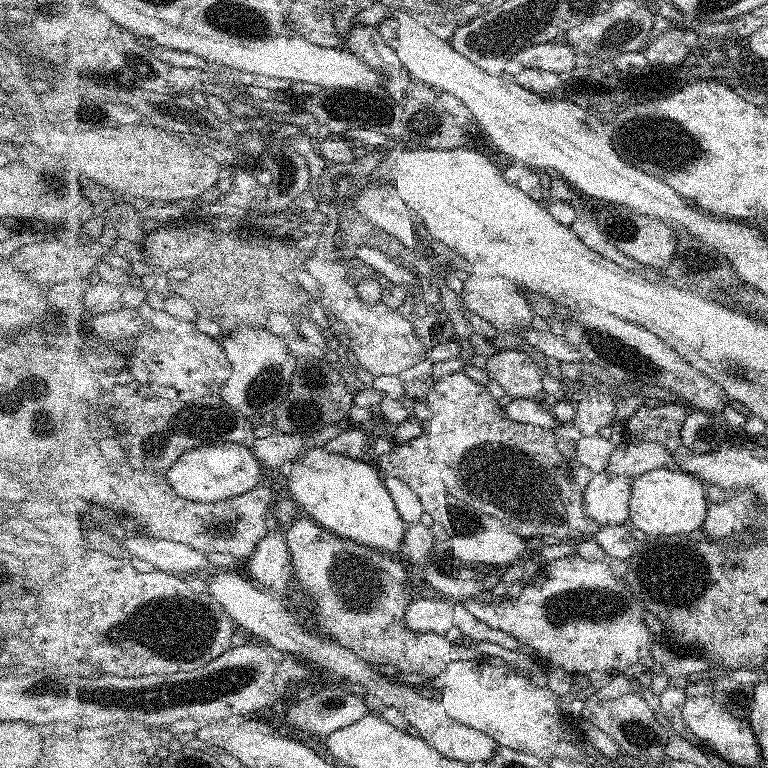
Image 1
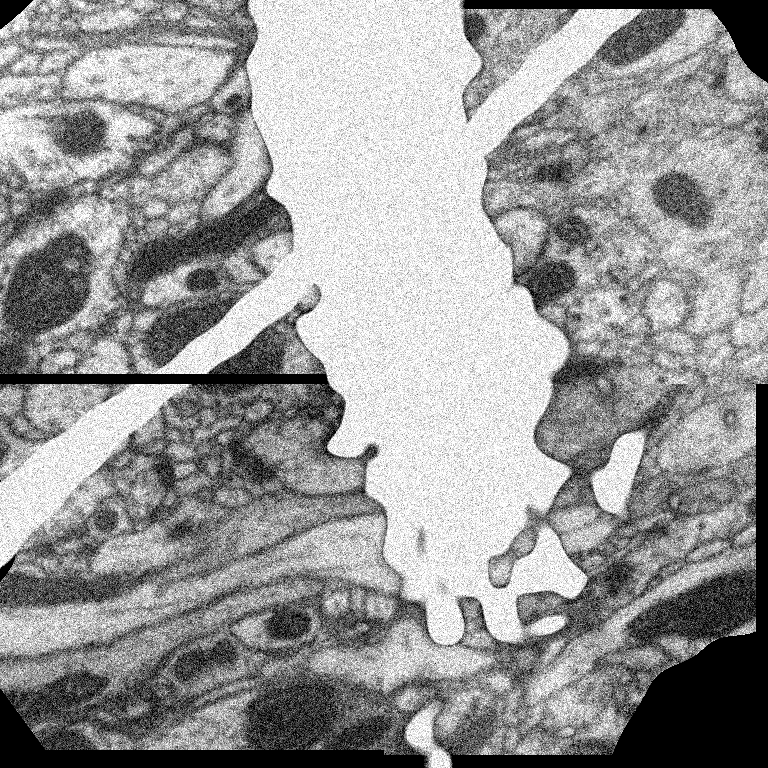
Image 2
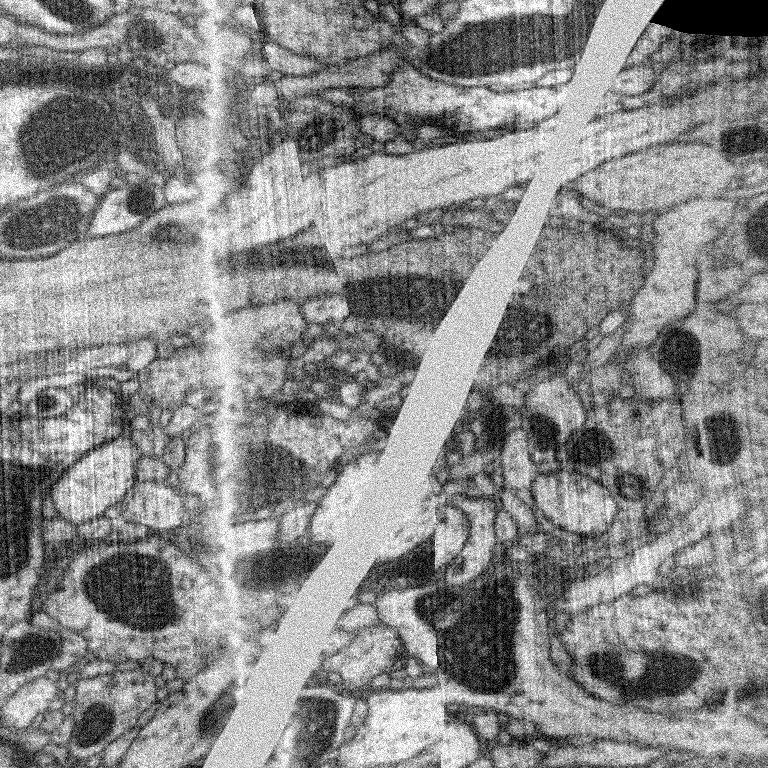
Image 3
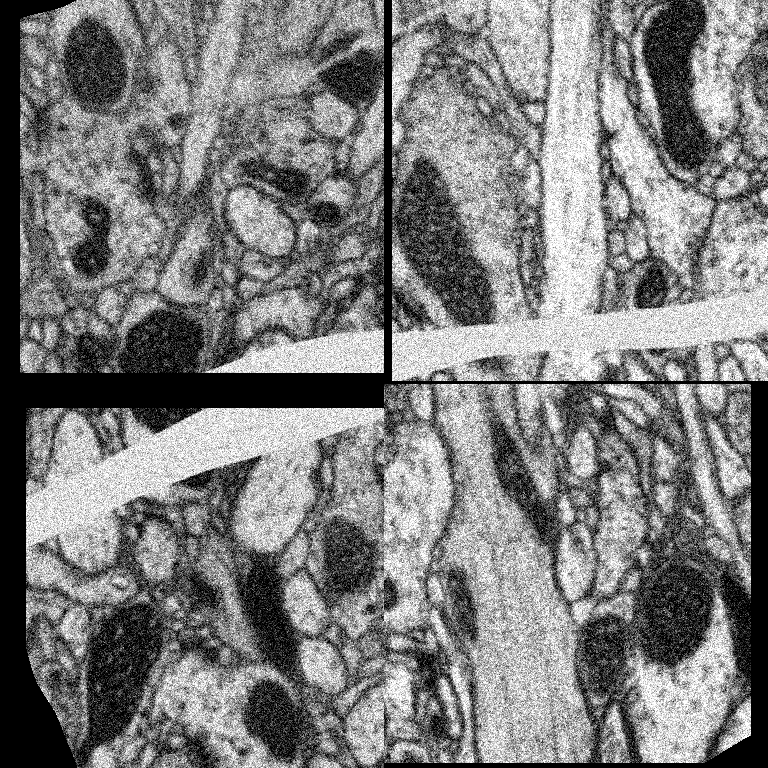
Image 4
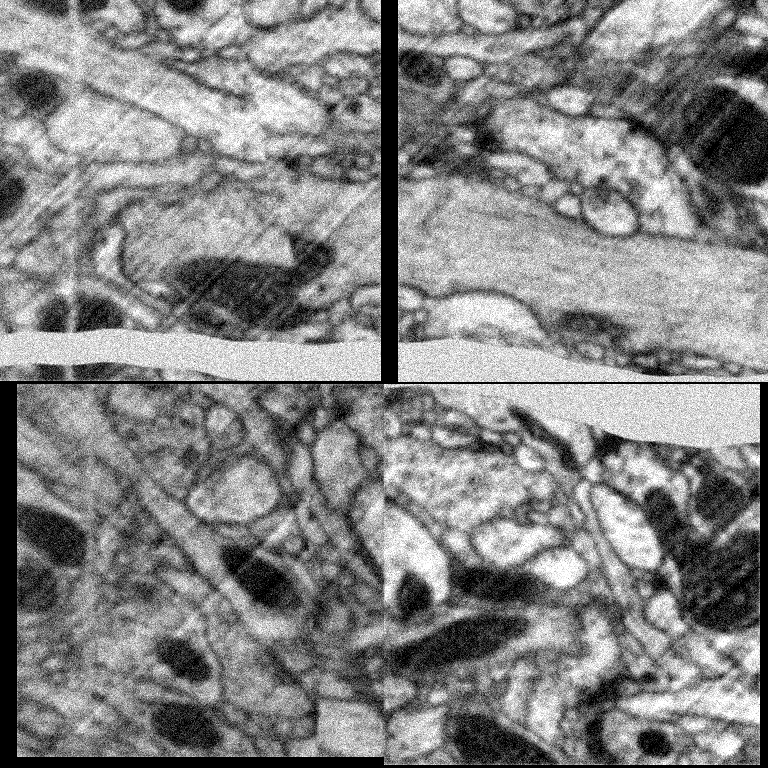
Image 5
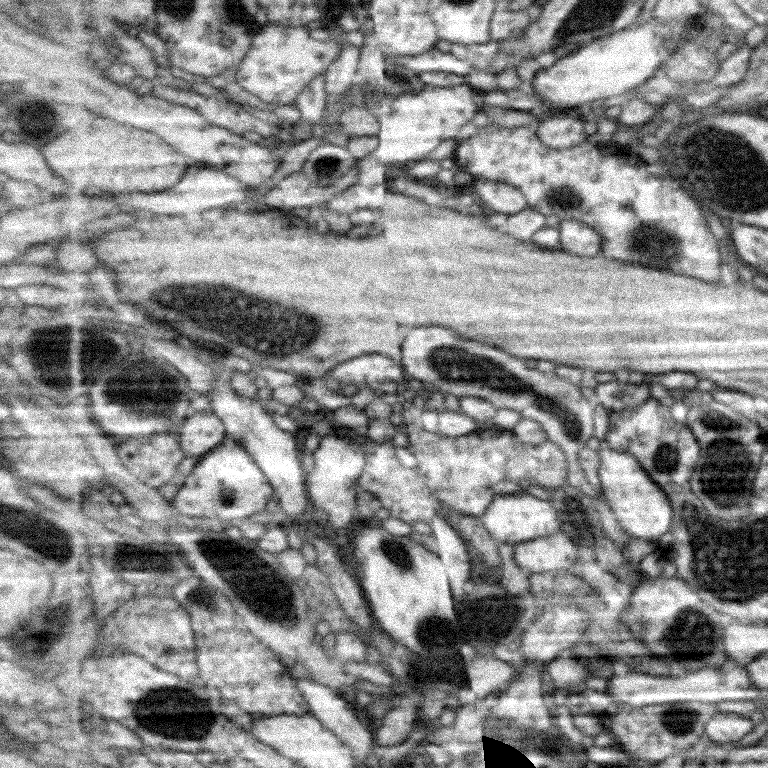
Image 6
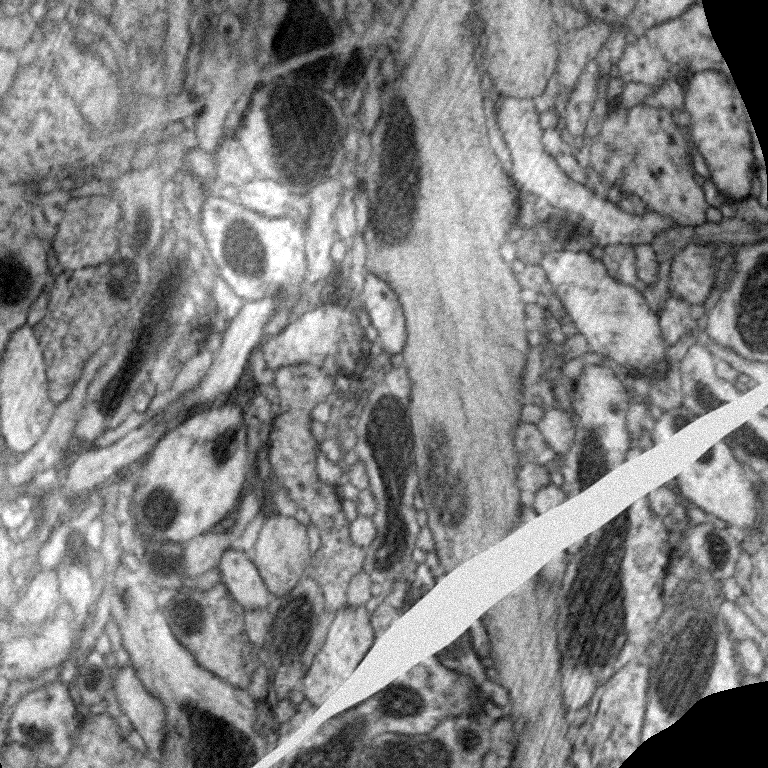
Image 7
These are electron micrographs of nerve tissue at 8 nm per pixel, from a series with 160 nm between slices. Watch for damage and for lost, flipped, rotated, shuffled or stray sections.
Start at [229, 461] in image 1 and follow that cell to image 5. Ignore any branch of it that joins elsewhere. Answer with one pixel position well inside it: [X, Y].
[247, 488]

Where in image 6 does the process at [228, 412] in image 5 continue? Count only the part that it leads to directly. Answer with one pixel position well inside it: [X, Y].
[202, 432]

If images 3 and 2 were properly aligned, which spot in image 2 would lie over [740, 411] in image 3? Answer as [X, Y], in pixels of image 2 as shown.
[703, 209]

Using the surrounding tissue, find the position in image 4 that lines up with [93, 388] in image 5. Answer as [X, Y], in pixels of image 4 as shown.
[305, 75]

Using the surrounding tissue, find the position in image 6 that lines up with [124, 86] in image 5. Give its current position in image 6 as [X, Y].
[127, 115]

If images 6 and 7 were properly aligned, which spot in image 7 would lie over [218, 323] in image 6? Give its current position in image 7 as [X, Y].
[390, 178]

